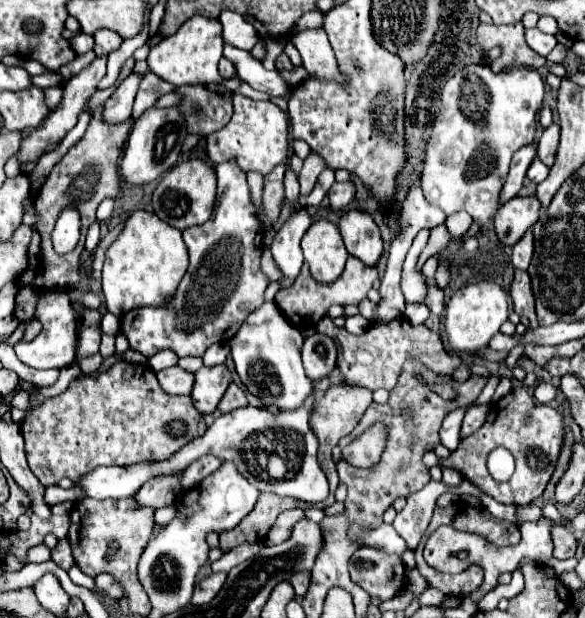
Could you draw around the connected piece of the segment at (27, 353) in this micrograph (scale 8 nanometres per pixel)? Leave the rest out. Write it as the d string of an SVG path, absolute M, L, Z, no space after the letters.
M46 291L40 295L36 305L34 317L42 323L40 335L30 343L18 343L16 355L22 363L34 369L64 369L70 367L76 359L76 345L78 345L78 311L66 291Z

